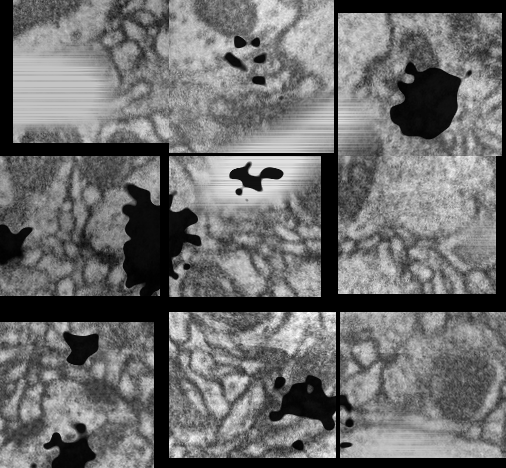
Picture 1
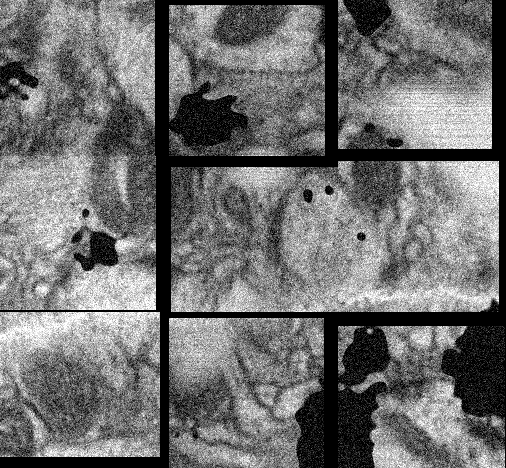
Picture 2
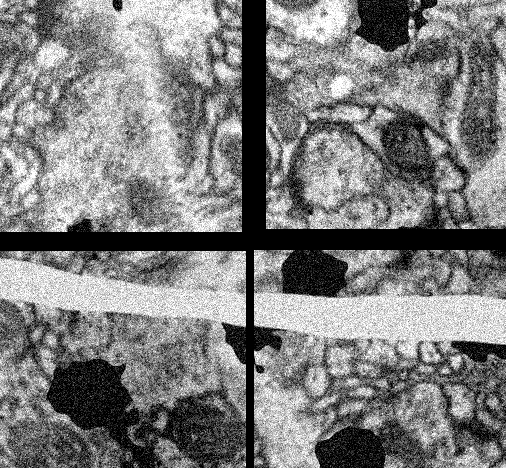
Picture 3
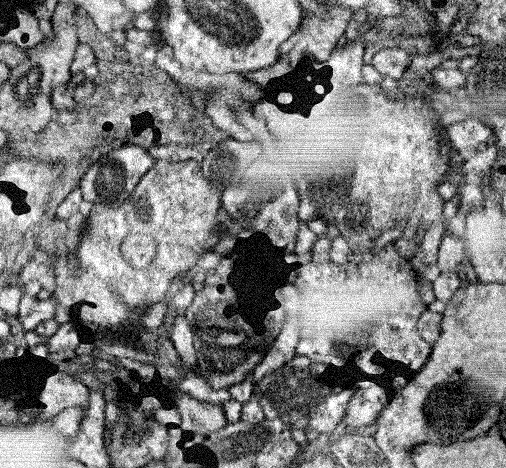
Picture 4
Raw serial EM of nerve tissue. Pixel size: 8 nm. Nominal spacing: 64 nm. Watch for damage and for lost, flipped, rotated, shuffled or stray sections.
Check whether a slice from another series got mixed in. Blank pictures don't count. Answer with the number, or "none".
none

